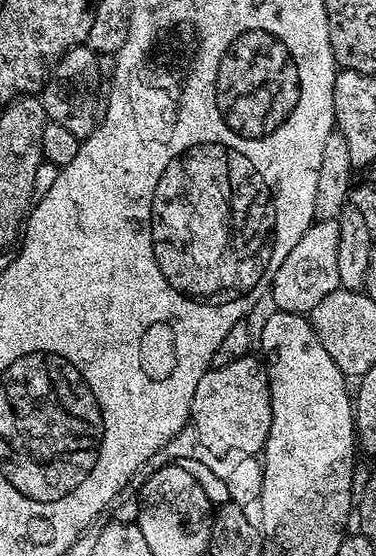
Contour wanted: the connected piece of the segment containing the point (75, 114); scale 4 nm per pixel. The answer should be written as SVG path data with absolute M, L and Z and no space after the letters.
M88 45L72 47L69 52L53 66L49 72L49 78L45 86L39 92L39 98L45 110L46 120L55 125L63 125L75 137L84 140L97 128L95 119L95 97L103 84L99 75L97 52L91 50Z

